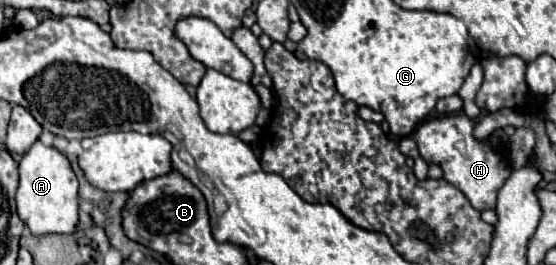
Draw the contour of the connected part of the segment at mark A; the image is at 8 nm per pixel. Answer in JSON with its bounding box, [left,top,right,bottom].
[16,141,78,235]

